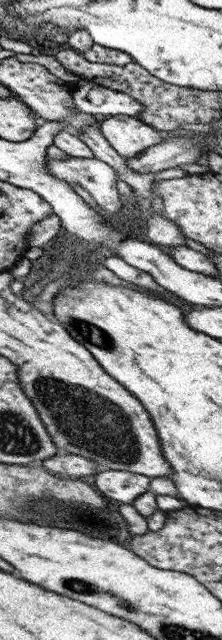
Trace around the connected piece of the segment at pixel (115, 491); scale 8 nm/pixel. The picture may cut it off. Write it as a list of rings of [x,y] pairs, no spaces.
[[[103,469],[95,475],[96,489],[107,498],[119,503],[130,504],[138,495],[149,491],[148,482],[151,478],[129,471]]]

